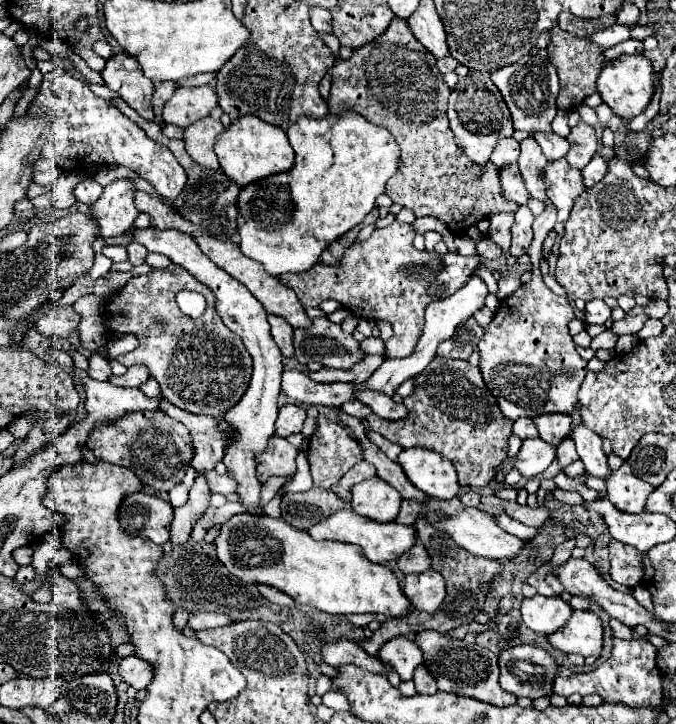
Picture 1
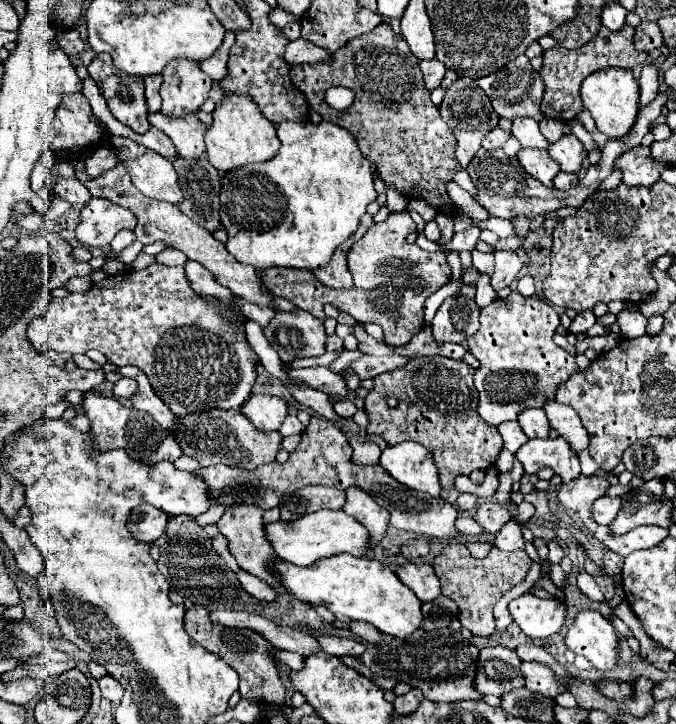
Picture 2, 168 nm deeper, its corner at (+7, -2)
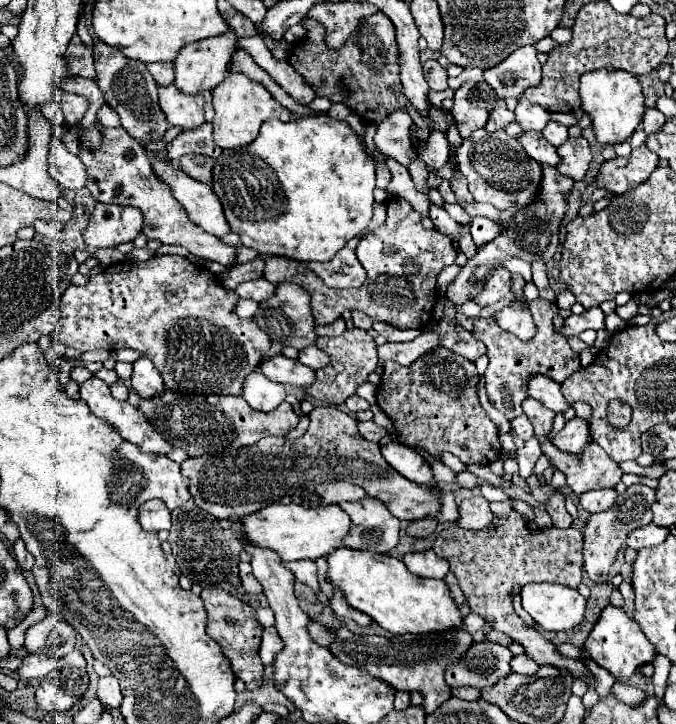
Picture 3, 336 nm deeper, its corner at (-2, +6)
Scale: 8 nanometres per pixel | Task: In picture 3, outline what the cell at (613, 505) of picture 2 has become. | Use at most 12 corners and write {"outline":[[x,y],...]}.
{"outline":[[615,488],[591,490],[579,496],[579,506],[591,514],[615,506]]}

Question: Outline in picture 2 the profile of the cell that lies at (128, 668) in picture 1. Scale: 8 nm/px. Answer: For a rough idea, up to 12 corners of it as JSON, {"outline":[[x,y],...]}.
{"outline":[[112,676],[100,678],[102,698],[118,704],[124,688]]}

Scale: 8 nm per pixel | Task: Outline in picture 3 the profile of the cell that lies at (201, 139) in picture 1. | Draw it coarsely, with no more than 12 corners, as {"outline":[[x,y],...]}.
{"outline":[[159,88],[159,106],[171,126],[195,130],[205,122],[203,96]]}

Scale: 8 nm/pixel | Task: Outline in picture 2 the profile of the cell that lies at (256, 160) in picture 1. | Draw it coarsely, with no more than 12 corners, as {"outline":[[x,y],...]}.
{"outline":[[224,96],[206,154],[220,172],[270,160],[276,126],[250,96]]}

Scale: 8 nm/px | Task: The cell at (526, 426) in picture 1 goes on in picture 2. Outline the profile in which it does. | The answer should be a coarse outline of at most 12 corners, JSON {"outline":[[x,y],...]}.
{"outline":[[502,422],[498,426],[504,448],[516,454],[528,442],[520,424]]}

